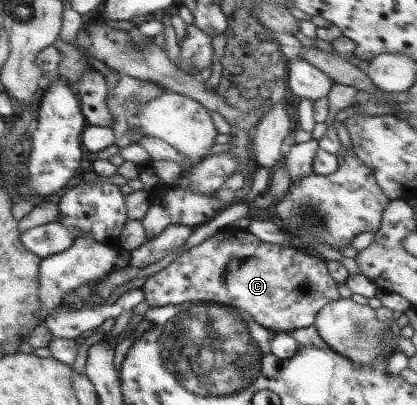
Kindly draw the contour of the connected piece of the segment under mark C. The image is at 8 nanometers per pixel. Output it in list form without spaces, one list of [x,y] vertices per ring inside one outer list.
[[[229,227],[222,228],[214,235],[181,253],[165,268],[148,275],[139,288],[149,307],[178,305],[183,302],[212,301],[216,304],[236,307],[252,317],[256,324],[271,332],[298,330],[314,322],[316,313],[322,306],[338,300],[338,283],[327,271],[325,260],[315,253],[303,252],[295,245],[268,244],[248,233],[247,230]]]

